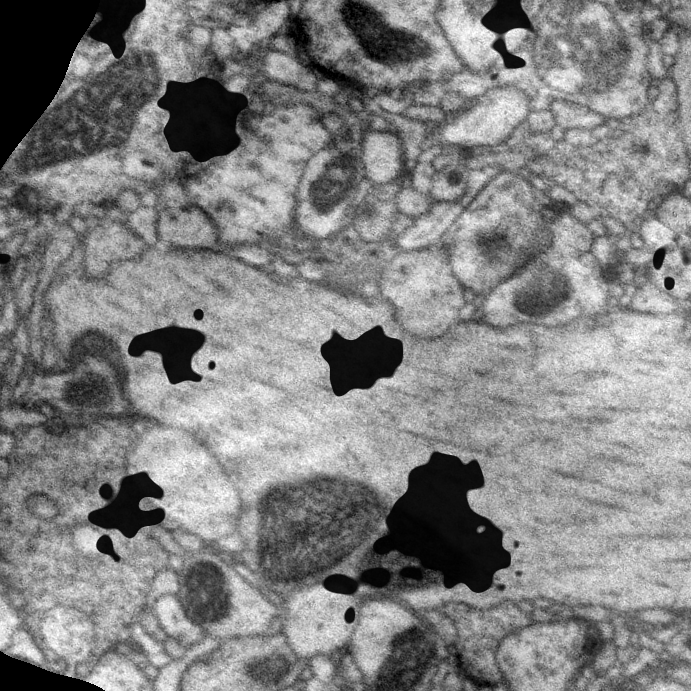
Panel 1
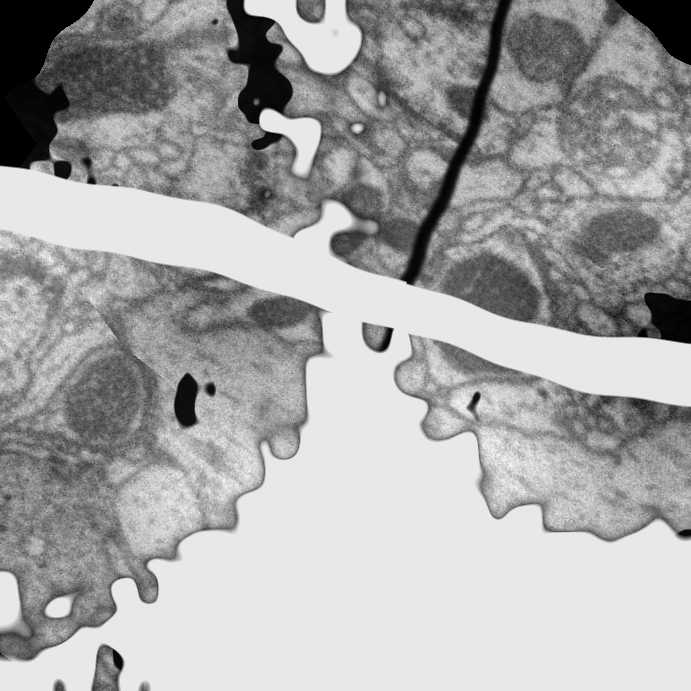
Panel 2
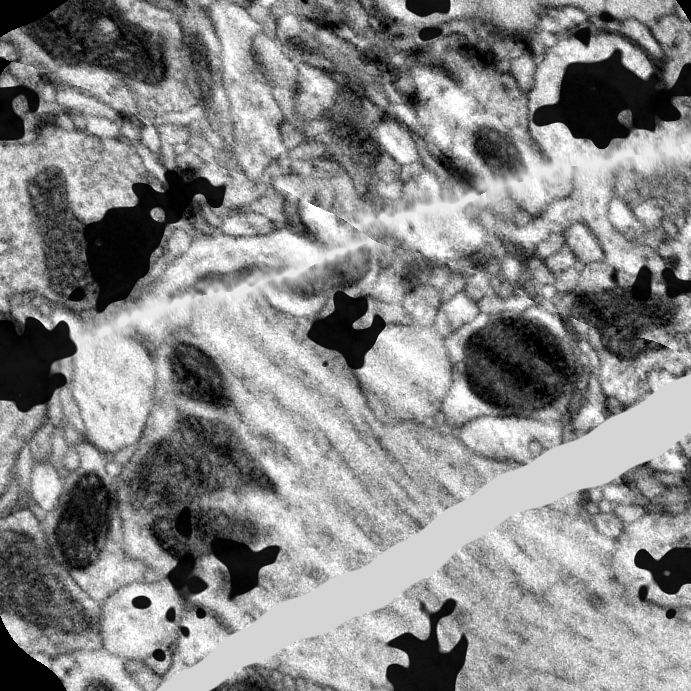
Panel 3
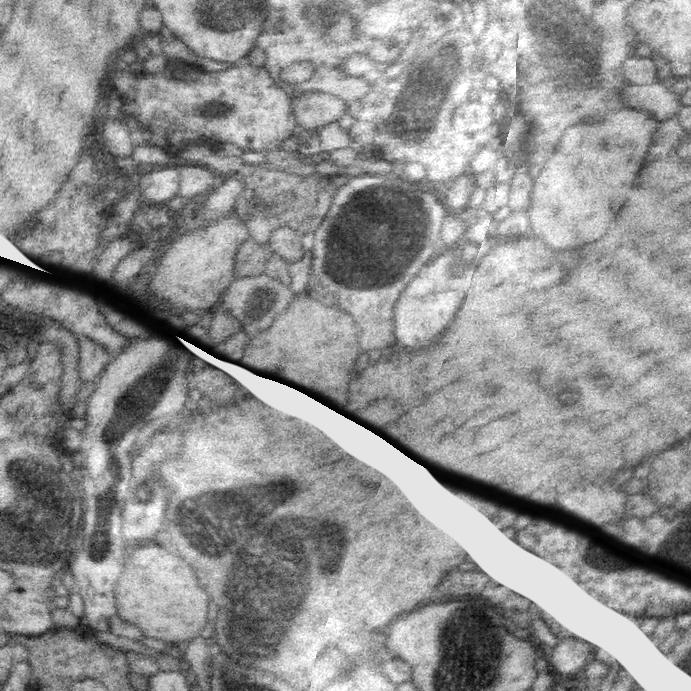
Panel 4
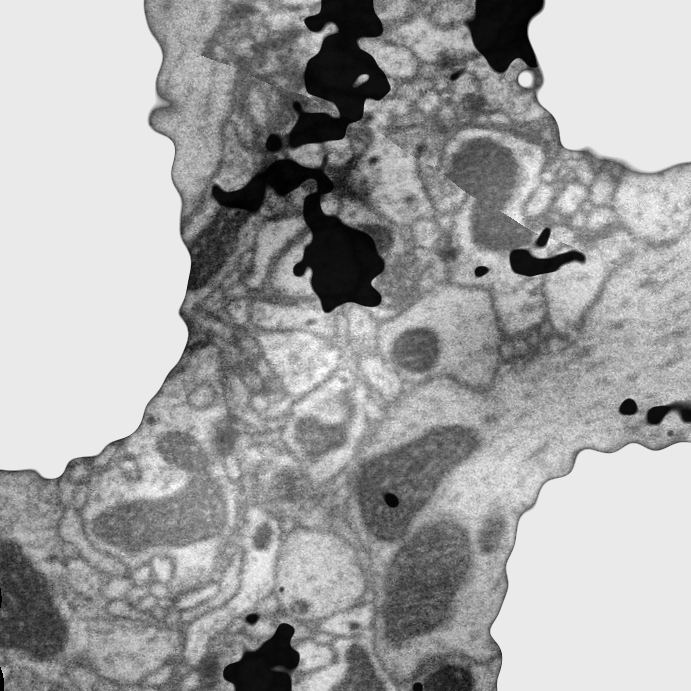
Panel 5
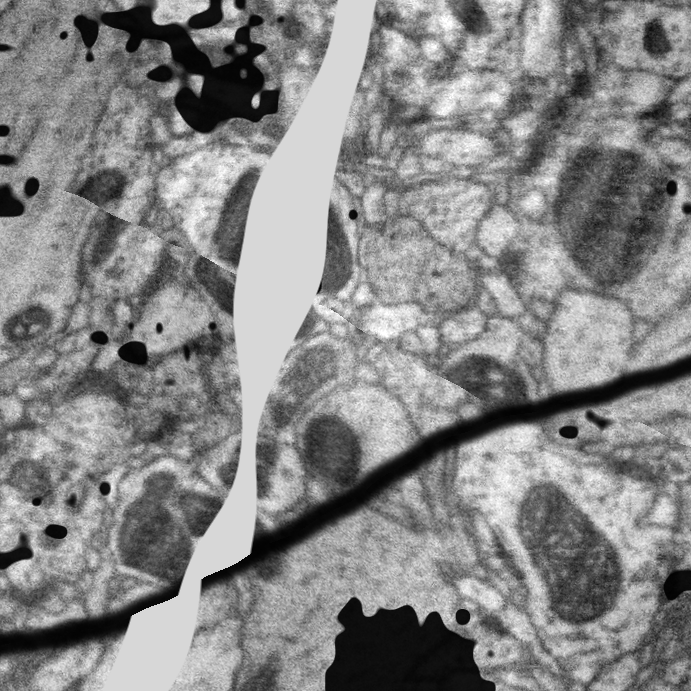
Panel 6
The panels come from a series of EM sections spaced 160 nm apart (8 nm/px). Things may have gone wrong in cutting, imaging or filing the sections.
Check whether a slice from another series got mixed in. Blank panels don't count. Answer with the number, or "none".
none

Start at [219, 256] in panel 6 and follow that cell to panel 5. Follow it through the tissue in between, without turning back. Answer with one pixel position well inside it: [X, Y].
[387, 177]

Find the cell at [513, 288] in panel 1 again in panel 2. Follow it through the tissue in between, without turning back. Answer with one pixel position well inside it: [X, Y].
[531, 405]

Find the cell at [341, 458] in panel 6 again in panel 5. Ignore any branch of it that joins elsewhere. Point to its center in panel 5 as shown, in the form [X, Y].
[452, 329]

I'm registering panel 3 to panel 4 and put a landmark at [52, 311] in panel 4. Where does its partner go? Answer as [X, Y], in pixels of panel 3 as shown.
[234, 146]

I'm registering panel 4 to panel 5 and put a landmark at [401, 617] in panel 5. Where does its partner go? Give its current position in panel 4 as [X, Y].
[232, 646]

